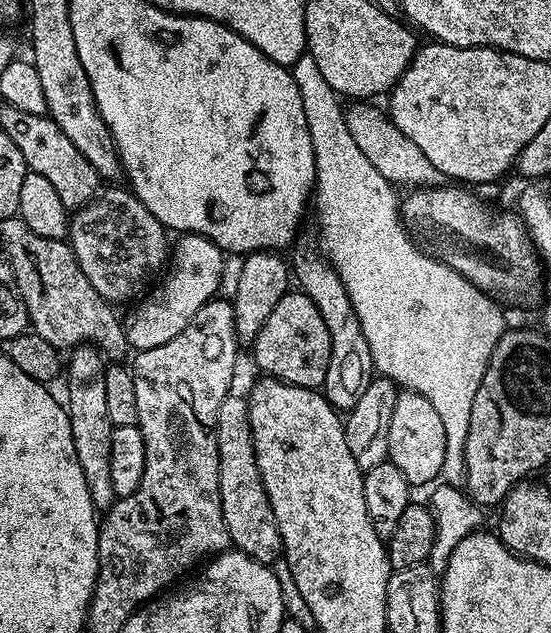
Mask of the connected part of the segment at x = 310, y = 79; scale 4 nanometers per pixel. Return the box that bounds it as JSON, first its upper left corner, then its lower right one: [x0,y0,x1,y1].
[290,55,508,573]

